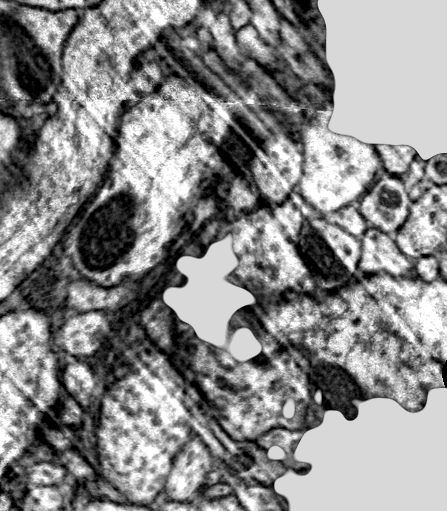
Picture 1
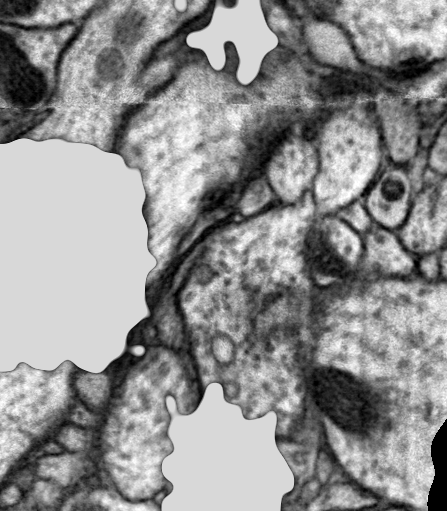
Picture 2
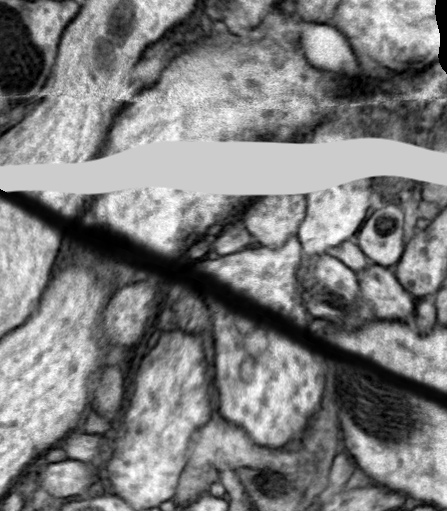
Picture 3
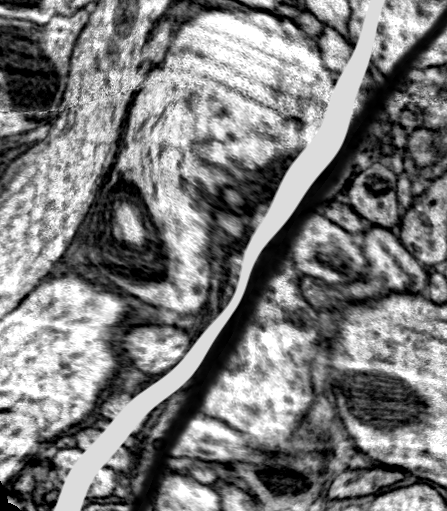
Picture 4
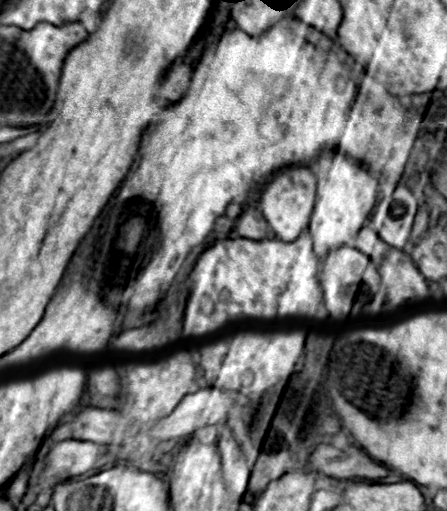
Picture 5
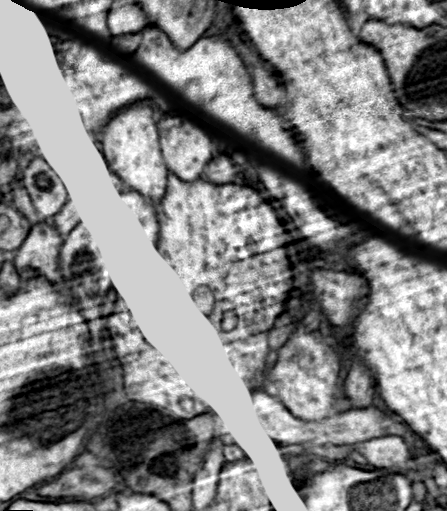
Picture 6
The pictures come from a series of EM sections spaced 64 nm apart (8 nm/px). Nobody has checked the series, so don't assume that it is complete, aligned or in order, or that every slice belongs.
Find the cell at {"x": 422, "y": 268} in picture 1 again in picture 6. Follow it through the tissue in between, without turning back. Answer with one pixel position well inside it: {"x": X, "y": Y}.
{"x": 7, "y": 280}

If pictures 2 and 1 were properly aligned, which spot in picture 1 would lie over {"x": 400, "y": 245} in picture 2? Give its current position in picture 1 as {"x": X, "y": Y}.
{"x": 399, "y": 249}

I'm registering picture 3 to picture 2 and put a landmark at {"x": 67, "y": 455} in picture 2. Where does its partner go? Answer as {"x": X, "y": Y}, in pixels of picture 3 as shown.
{"x": 69, "y": 464}

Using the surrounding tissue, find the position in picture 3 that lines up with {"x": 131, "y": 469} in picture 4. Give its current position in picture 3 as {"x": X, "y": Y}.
{"x": 113, "y": 461}

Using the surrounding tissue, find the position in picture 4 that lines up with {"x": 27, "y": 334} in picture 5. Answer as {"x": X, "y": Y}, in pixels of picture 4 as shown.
{"x": 19, "y": 302}

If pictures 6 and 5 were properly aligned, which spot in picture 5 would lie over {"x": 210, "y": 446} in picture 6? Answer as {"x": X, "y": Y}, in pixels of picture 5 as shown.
{"x": 229, "y": 424}

